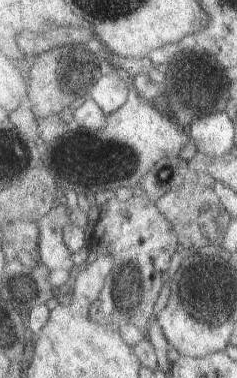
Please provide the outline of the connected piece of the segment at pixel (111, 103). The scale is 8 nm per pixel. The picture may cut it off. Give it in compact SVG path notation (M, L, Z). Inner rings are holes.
M113 68L94 83L88 96L97 101L109 115L129 101L133 87L133 79L121 69Z

